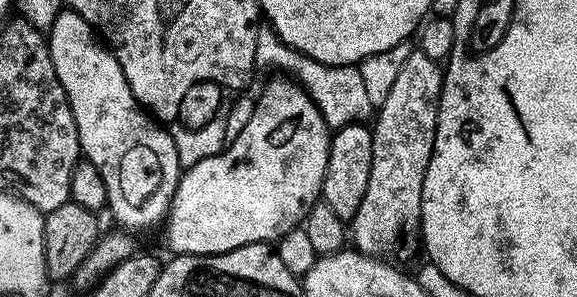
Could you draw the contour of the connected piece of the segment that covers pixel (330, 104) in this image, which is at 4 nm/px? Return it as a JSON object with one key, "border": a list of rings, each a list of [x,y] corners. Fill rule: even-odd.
{"border":[[[262,23],[258,29],[255,65],[259,72],[287,73],[314,101],[317,109],[322,113],[323,119],[333,130],[345,127],[350,123],[367,122],[373,116],[374,108],[370,97],[367,96],[365,85],[363,85],[359,66],[355,64],[326,66],[324,63],[314,61],[308,55],[286,45],[277,37],[276,31],[266,23]]]}

